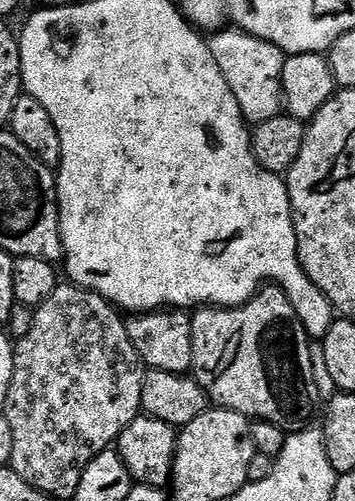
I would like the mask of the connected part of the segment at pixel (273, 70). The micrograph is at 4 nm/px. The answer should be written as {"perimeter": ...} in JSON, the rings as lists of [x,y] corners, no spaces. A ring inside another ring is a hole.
{"perimeter":[[[222,28],[210,33],[207,41],[211,56],[215,56],[215,64],[219,64],[227,84],[231,84],[231,92],[235,92],[235,100],[239,100],[246,122],[266,122],[282,113],[283,64],[287,56],[279,47],[236,28]]]}

